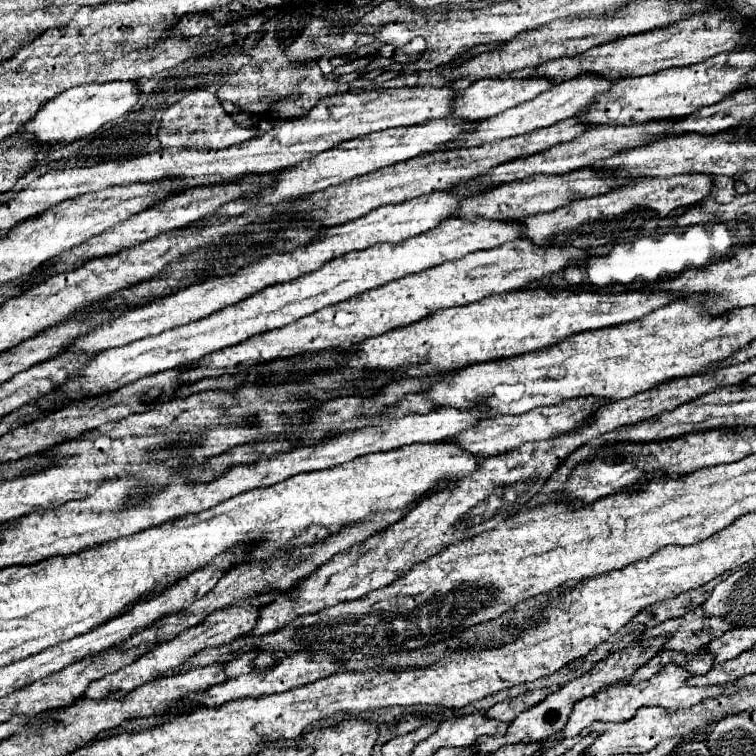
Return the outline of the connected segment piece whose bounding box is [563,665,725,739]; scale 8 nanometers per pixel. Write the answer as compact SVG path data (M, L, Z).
M669 665L665 667L659 675L651 677L649 681L641 681L639 685L629 685L629 683L617 683L615 687L607 687L605 691L599 691L597 695L589 697L589 699L581 699L581 703L577 703L573 707L573 713L563 729L563 739L569 739L569 737L577 737L585 727L589 727L591 723L595 721L627 721L635 715L635 711L639 707L651 707L651 705L657 705L657 707L665 707L665 709L679 709L679 707L691 707L695 703L699 703L701 699L707 699L707 697L717 697L725 691L725 687L721 685L715 685L715 687L695 687L695 689L689 689L685 685L685 681L689 679L691 675L681 669L681 667L675 667L675 665Z

